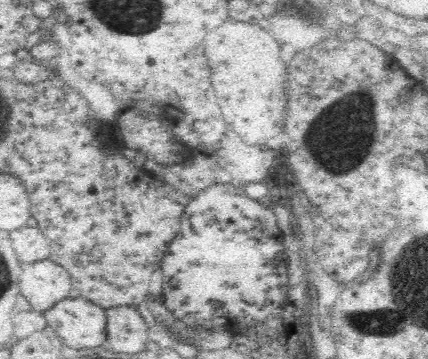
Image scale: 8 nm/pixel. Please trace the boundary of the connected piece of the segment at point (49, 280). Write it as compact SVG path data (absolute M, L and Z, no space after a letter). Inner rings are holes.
M48 258L39 264L23 264L18 292L23 306L44 312L69 294L69 274Z

